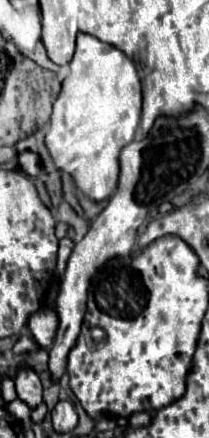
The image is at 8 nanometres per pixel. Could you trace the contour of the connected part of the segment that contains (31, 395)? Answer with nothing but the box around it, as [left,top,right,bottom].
[16,369,42,409]

